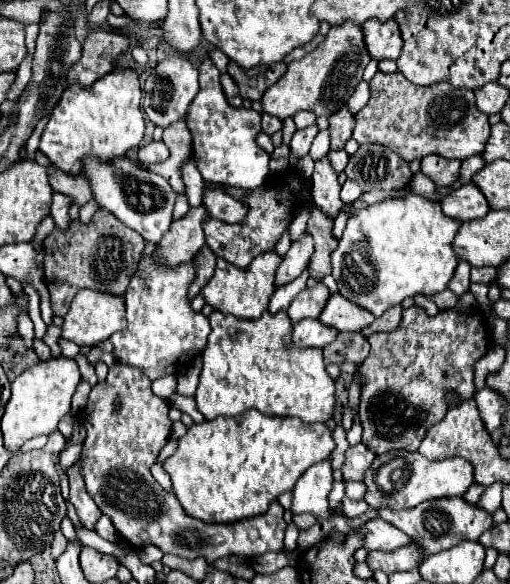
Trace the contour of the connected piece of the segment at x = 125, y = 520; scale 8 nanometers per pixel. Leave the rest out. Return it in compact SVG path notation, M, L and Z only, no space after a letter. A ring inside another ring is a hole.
M113 364L109 368L109 374L103 382L95 384L89 402L85 410L79 414L79 422L83 424L87 438L83 442L83 452L79 458L81 464L81 476L85 480L85 488L93 502L99 506L101 514L109 516L113 526L117 528L119 536L127 540L131 546L147 546L153 544L161 548L165 554L175 554L181 558L199 558L203 556L207 562L215 562L223 556L243 556L253 558L263 552L281 552L283 550L283 534L285 534L285 520L283 520L283 508L279 502L269 504L269 510L261 516L253 516L249 520L239 520L237 524L205 524L201 520L195 520L185 514L181 508L177 496L173 492L165 492L151 476L149 468L155 462L155 456L159 456L161 448L167 444L171 434L173 420L169 418L169 402L165 398L159 398L151 392L151 380L141 372L141 368L127 368L127 364ZM115 398L121 398L121 408L115 410L113 402Z

